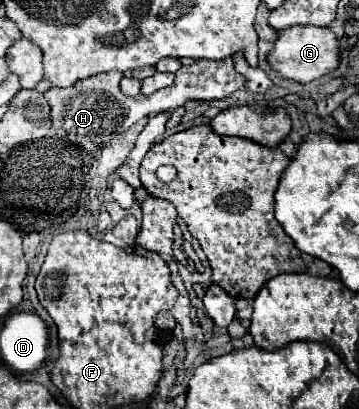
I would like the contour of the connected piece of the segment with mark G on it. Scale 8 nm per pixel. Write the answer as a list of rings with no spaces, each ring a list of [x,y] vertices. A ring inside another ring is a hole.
[[[294,26],[294,28],[278,32],[278,40],[274,42],[274,48],[268,60],[272,68],[278,70],[284,78],[292,78],[296,82],[306,84],[334,72],[340,66],[340,54],[342,54],[342,44],[330,28]]]

